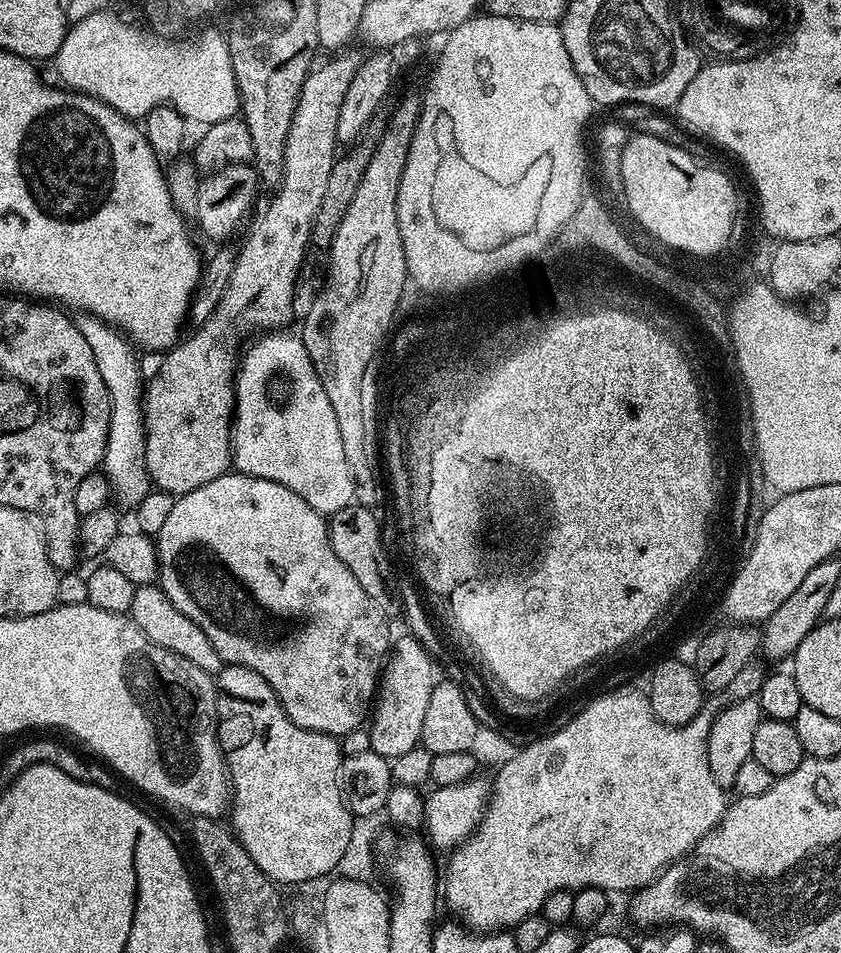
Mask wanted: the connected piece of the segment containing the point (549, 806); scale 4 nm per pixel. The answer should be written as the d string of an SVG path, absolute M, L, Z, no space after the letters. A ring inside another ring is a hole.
M754 659L750 661L746 666L742 666L741 672L739 672L736 677L730 681L730 686L726 686L726 690L722 695L716 694L711 698L705 699L703 708L700 709L700 713L691 720L686 722L682 726L677 728L671 728L669 724L663 724L654 713L652 713L652 704L648 701L647 695L643 691L635 692L634 689L630 688L631 686L621 687L619 690L606 691L603 694L597 695L595 698L589 699L587 703L583 705L583 708L579 713L577 713L568 724L562 726L561 729L557 730L554 733L551 733L548 736L541 736L539 738L533 739L531 742L525 743L522 749L519 749L514 756L505 759L503 763L499 766L500 773L497 774L496 780L492 784L492 795L488 797L488 808L484 811L484 816L480 820L479 826L472 831L472 835L460 845L459 848L455 849L451 853L452 856L448 860L448 873L443 873L442 876L442 900L448 903L448 908L453 912L453 917L459 918L469 929L472 930L512 930L515 929L518 922L522 922L522 918L527 916L537 915L543 909L546 898L550 898L550 894L554 894L558 890L563 888L569 890L575 890L577 888L601 888L604 892L609 894L615 894L615 892L628 892L627 894L635 893L637 890L644 888L647 884L651 884L669 864L676 863L677 860L683 860L689 852L692 851L692 848L698 841L700 841L706 834L710 834L714 831L720 824L720 819L724 817L724 809L726 807L726 796L725 789L718 786L718 782L714 782L714 774L710 774L710 758L708 757L708 739L710 738L710 726L714 722L714 718L719 712L724 709L725 704L732 704L736 700L750 700L756 697L759 697L760 687L764 681L766 675L766 668L763 668L760 665L761 661L759 659Z

